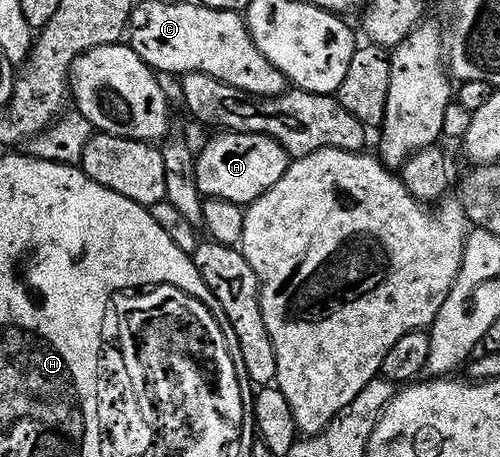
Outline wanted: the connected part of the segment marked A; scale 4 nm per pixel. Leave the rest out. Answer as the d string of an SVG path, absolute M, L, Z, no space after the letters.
M224 132L213 136L216 137L195 161L198 190L205 197L247 206L266 194L266 190L270 190L274 182L282 178L286 157L273 136L263 136L261 132Z

